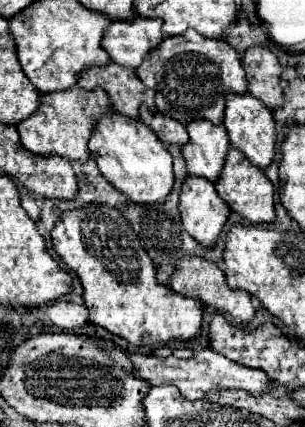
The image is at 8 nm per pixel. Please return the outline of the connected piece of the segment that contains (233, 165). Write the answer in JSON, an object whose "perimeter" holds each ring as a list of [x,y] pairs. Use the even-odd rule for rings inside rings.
{"perimeter":[[[230,148],[228,152],[222,178],[216,182],[216,192],[230,206],[232,212],[240,214],[250,224],[274,224],[276,222],[272,182],[266,178],[262,170],[254,170],[254,166],[250,166],[250,162],[246,162],[246,158],[242,158],[242,154],[238,154],[238,150],[234,148]]]}

